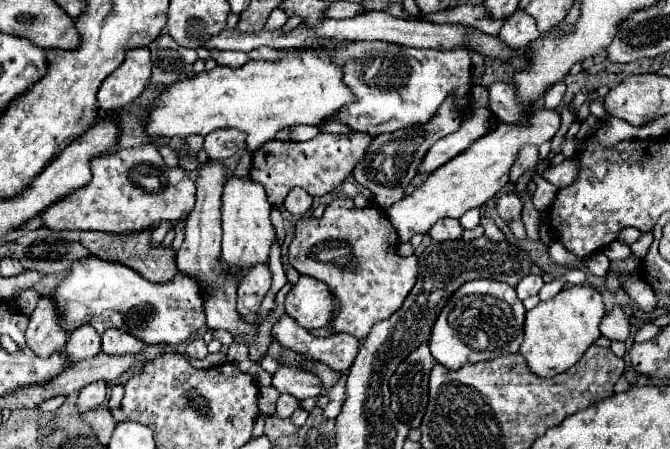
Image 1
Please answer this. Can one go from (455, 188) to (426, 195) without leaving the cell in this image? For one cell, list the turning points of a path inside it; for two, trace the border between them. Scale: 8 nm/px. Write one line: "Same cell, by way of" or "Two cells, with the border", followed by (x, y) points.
Same cell, by way of (450, 192)

